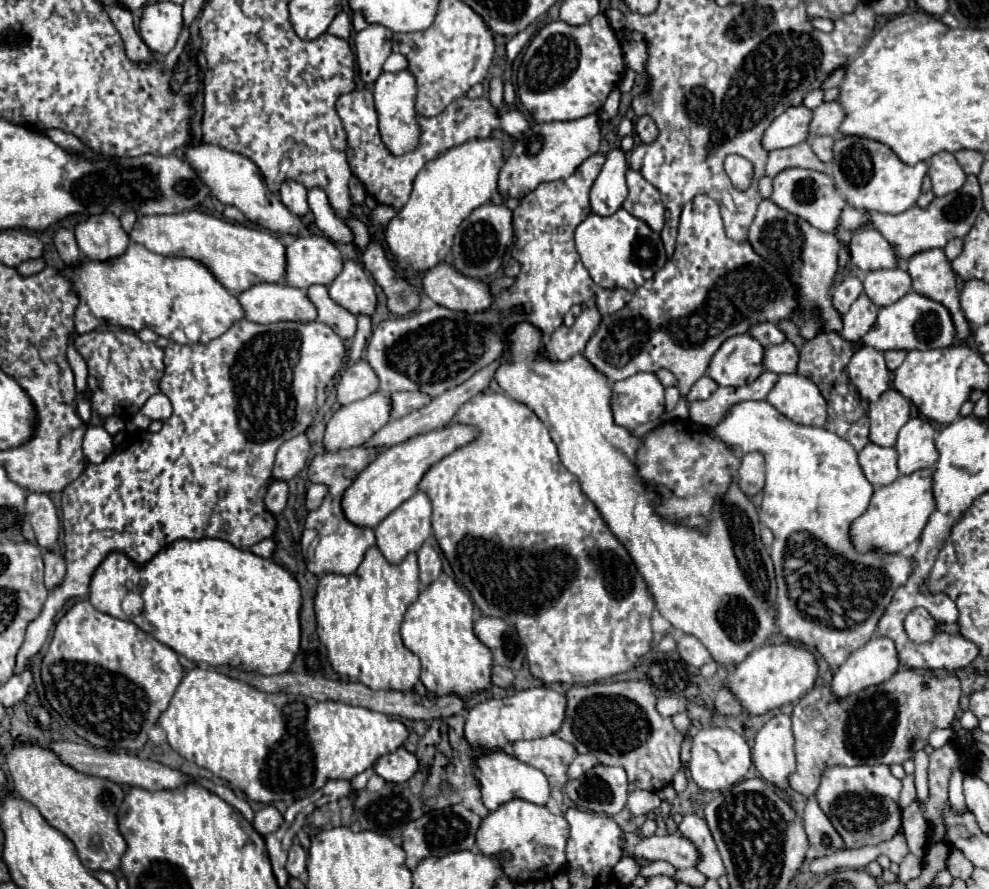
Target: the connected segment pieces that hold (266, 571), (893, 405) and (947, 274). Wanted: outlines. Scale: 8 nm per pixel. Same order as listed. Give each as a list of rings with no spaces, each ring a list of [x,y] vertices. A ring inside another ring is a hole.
[[[175,540],[145,566],[137,566],[127,556],[113,552],[95,570],[89,602],[103,614],[135,622],[143,632],[151,634],[187,660],[219,670],[241,668],[261,676],[283,674],[289,670],[299,650],[301,590],[297,580],[273,560],[261,558],[249,550],[239,550],[225,540]],[[127,592],[135,592],[143,598],[145,610],[141,616],[127,616],[121,610],[121,600]]]
[[[887,390],[883,396],[869,406],[871,432],[869,438],[877,446],[893,446],[897,442],[897,432],[909,420],[911,402],[897,390]]]
[[[935,248],[911,256],[911,260],[907,260],[907,270],[913,278],[913,290],[943,304],[953,318],[957,340],[965,342],[971,336],[971,326],[959,308],[955,272],[943,250]]]

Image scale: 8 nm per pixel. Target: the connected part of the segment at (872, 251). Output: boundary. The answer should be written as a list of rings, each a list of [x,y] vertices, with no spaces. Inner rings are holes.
[[[861,226],[853,232],[849,254],[851,262],[863,272],[899,266],[899,260],[895,260],[895,252],[891,252],[891,244],[887,244],[887,240],[883,240],[883,236],[869,226]]]

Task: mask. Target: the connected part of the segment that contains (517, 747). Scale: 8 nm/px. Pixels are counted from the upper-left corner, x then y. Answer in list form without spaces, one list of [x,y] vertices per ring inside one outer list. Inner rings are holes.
[[[555,734],[539,740],[515,742],[513,750],[519,762],[541,770],[555,790],[563,790],[563,786],[567,784],[567,768],[577,756],[577,750]]]

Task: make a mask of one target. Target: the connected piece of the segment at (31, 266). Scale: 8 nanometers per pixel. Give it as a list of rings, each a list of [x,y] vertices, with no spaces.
[[[27,260],[27,262],[23,262],[23,264],[17,266],[17,272],[21,276],[33,276],[33,274],[41,272],[43,268],[45,268],[45,262],[43,260]]]

